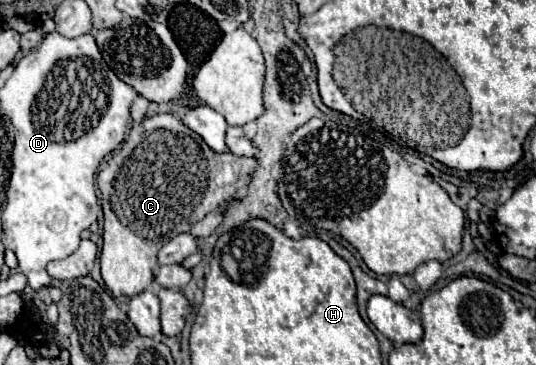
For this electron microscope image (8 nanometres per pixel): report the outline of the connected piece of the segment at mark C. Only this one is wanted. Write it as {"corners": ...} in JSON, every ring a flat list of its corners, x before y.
{"corners":[[155,115,151,119,145,117,141,123,135,123,129,131,129,137,125,139,125,145,101,167,97,175,105,213,103,249,99,261,103,281,111,289,113,297,135,297,143,293,155,281,159,249,175,235,189,231,197,221,201,221,207,213,215,211,225,201,243,193,251,183,251,175,255,173,257,165,259,163,255,157,247,159,233,153,213,153,207,143,175,115]]}

